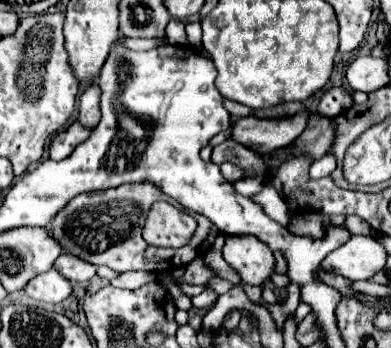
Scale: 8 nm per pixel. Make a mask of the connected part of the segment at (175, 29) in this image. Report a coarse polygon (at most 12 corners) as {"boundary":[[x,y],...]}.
{"boundary":[[167,24],[171,44],[187,44],[185,24]]}

